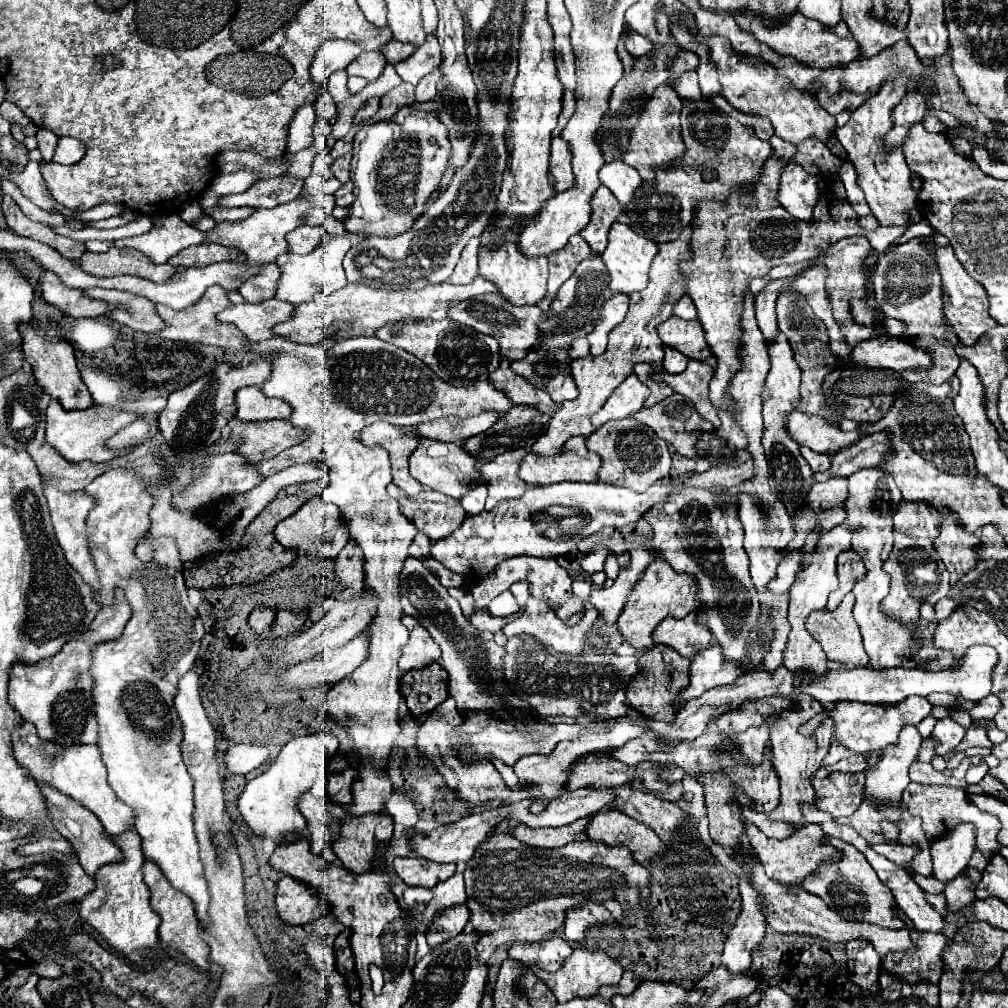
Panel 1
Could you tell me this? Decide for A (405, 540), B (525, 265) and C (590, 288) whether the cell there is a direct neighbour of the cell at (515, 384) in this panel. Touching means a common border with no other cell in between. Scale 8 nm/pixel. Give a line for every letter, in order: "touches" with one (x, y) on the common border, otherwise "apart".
A: touches (501, 392)
B: apart
C: touches (532, 385)

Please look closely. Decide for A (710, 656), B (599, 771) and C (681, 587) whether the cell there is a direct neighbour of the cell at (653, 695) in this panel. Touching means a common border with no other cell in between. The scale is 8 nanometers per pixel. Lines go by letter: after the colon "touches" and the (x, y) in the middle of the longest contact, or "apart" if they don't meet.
A: touches (685, 686)
B: apart
C: touches (648, 649)

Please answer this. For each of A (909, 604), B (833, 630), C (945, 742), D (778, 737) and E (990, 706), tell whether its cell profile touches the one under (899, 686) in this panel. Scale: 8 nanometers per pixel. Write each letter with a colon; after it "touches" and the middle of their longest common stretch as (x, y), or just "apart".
A: apart
B: touches (855, 666)
C: apart
D: touches (807, 693)
E: touches (984, 697)

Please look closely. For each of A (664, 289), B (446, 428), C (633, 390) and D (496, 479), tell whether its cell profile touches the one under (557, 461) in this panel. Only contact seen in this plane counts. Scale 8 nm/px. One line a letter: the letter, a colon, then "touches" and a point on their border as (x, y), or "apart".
A: touches (558, 453)
B: apart
C: apart
D: touches (521, 478)

